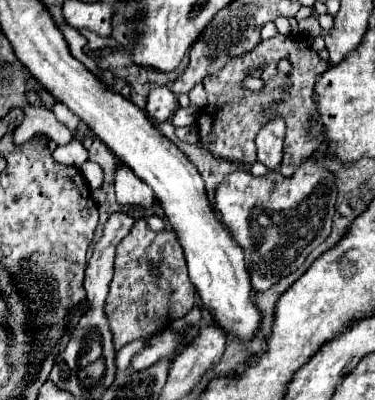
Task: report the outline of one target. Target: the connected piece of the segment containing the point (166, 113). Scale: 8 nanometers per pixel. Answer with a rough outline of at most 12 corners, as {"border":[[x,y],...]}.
{"border":[[166,85],[150,91],[146,113],[156,123],[168,121],[178,97]]}

